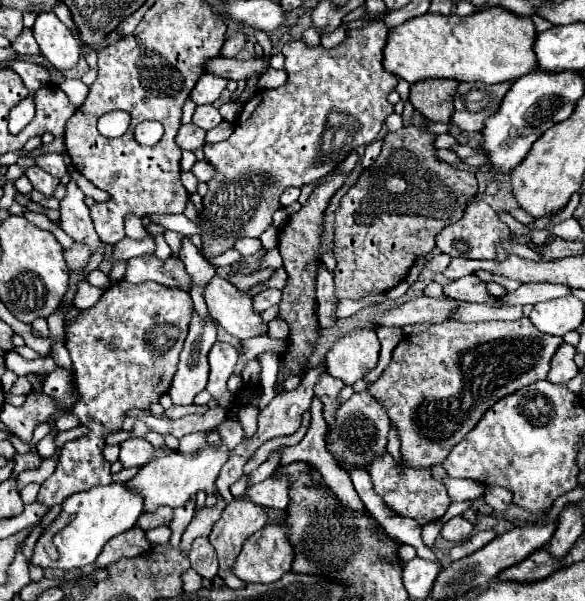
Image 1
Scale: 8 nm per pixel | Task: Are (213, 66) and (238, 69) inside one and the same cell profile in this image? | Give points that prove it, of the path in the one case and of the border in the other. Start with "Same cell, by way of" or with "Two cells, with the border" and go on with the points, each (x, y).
Same cell, by way of (226, 65)

